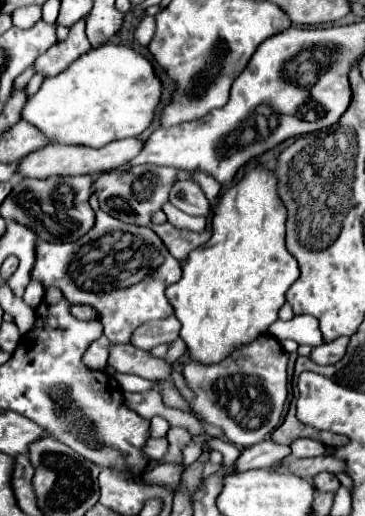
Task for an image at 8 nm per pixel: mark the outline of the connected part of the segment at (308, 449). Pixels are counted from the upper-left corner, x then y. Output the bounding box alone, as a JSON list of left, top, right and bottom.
[291,439,327,457]

